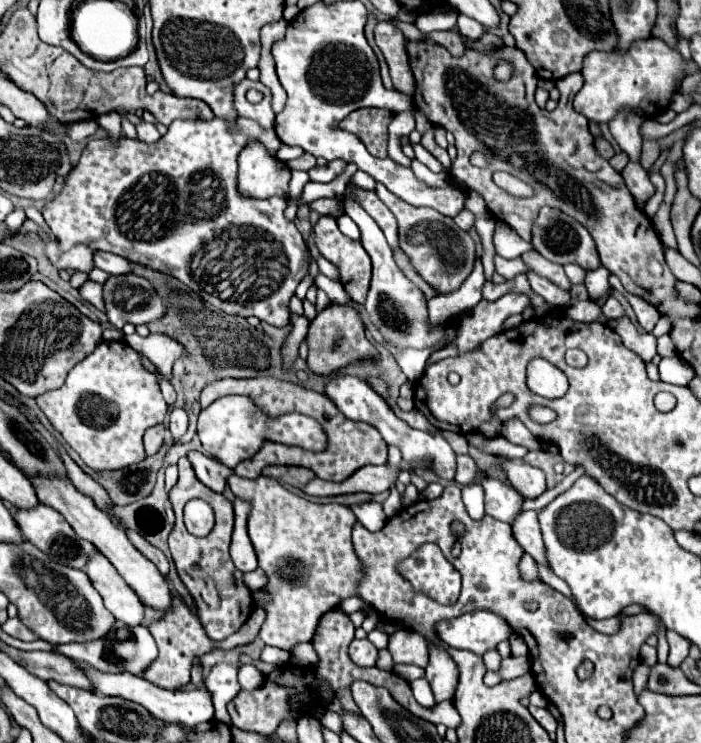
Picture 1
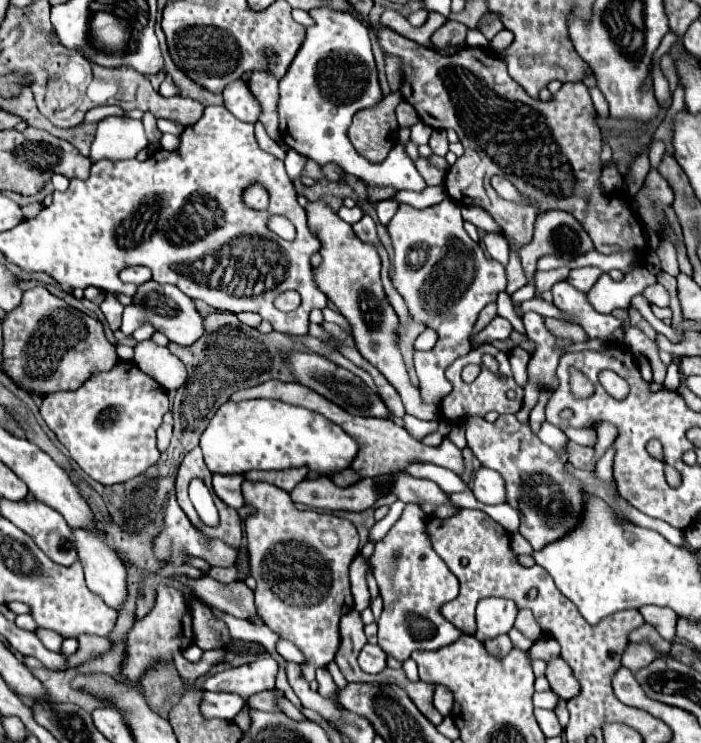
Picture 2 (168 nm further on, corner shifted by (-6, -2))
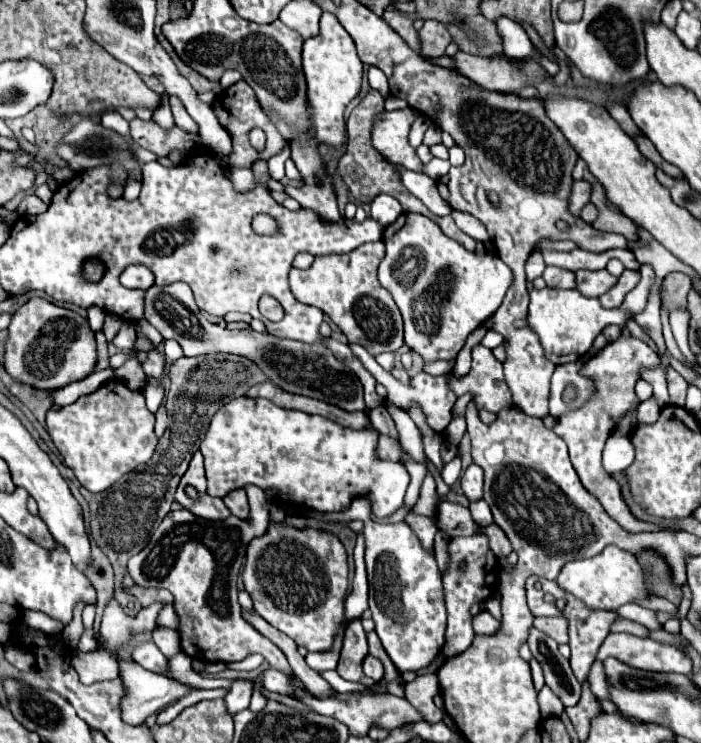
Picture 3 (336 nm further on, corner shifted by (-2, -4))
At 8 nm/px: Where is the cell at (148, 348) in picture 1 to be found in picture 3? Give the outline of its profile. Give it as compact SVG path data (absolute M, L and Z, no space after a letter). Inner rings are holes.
M151 350L147 354L147 362L143 362L145 374L155 378L163 378L163 366L165 366L165 356L161 356L157 350Z

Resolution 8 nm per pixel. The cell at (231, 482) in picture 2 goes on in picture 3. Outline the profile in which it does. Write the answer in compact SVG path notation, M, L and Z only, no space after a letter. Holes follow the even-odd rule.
M237 490L233 494L227 494L223 498L223 502L227 504L227 508L231 510L233 516L241 518L241 520L249 520L249 504L247 504L247 496L243 490Z

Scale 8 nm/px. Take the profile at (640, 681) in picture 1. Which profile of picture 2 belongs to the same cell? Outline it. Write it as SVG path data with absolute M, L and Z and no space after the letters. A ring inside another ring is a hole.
M629 644L629 648L623 654L623 666L631 672L639 672L641 668L649 666L655 658L665 655L666 652L655 652L649 644Z

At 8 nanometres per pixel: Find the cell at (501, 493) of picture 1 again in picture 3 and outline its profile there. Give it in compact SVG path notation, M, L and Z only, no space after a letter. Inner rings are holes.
M471 464L465 474L461 476L463 494L473 502L483 498L483 470L477 464Z

